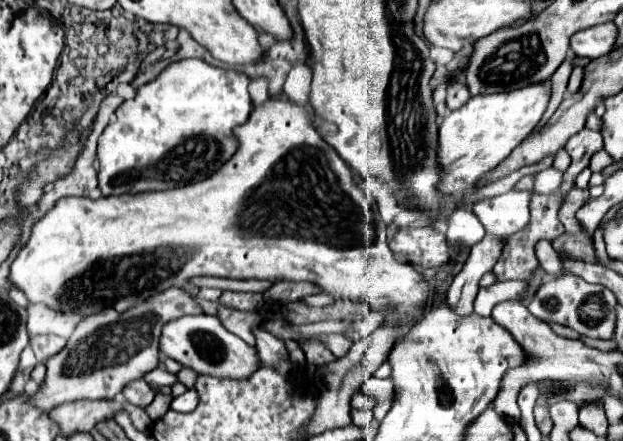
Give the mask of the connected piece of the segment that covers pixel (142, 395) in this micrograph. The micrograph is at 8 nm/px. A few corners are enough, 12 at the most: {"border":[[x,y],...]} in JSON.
{"border":[[143,381],[123,389],[123,397],[139,407],[155,399],[155,391]]}

